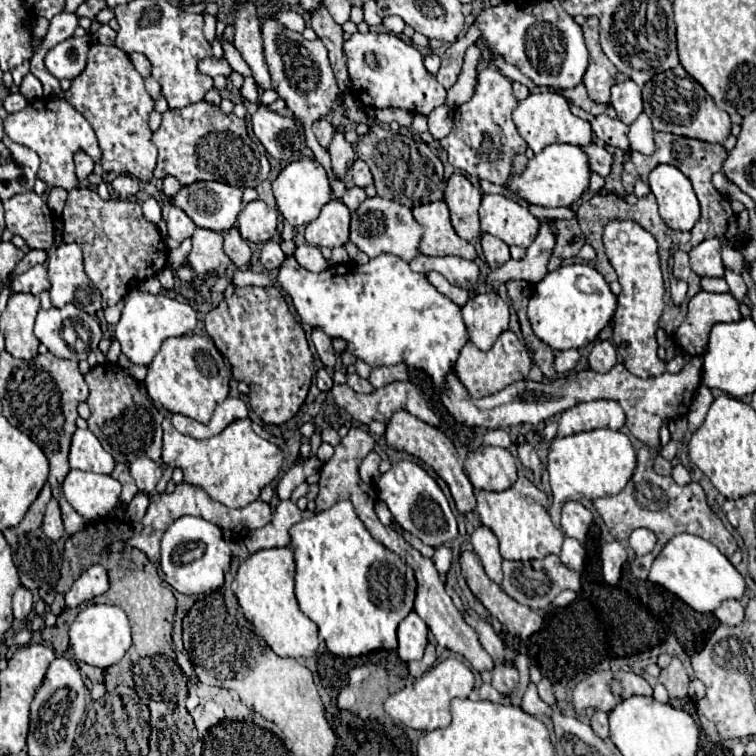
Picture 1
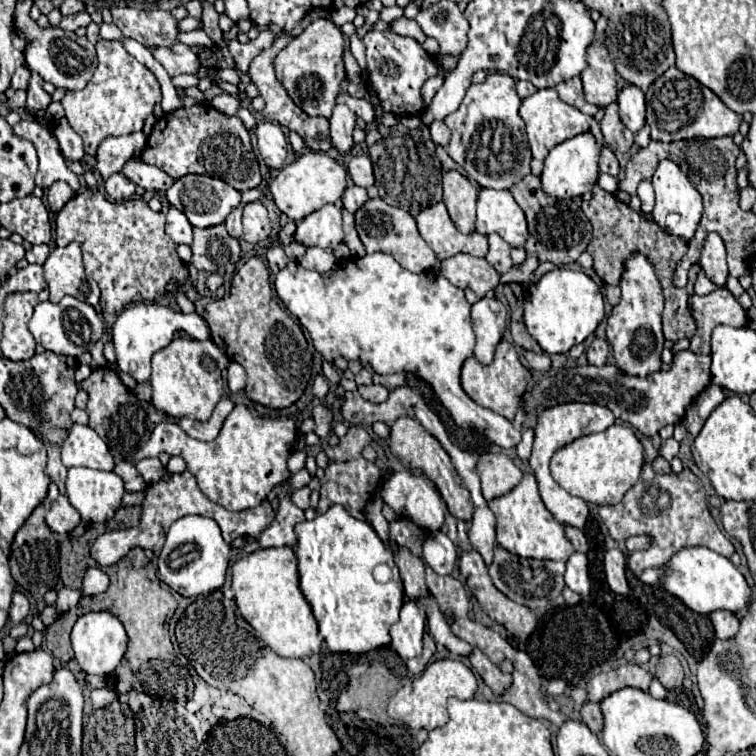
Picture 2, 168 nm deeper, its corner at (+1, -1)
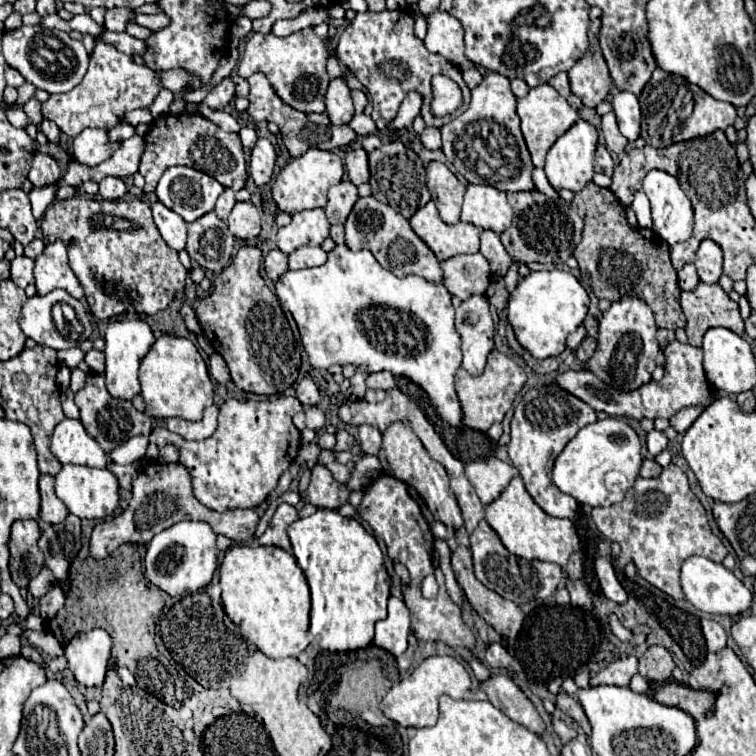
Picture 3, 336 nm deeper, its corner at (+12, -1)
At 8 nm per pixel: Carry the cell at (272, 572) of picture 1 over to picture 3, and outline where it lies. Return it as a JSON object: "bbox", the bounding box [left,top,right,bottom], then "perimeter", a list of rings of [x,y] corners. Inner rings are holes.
{"bbox":[220,546,310,658],"perimeter":[[[230,546],[220,564],[220,586],[228,618],[268,658],[298,656],[310,644],[310,588],[296,558],[286,550],[278,546]]]}

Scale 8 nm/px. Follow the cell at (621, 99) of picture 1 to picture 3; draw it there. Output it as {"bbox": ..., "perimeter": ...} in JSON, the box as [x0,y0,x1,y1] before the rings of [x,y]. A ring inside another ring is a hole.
{"bbox":[612,92,642,142],"perimeter":[[[618,92],[612,98],[612,104],[614,104],[614,114],[618,118],[620,132],[626,136],[626,140],[634,142],[640,136],[640,122],[642,122],[638,98],[632,92]]]}

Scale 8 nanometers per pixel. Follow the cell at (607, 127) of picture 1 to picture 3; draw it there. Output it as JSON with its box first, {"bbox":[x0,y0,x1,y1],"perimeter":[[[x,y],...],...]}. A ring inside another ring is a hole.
{"bbox":[602,112,628,154],"perimeter":[[[608,112],[608,114],[602,116],[602,132],[604,132],[604,138],[606,138],[606,148],[608,148],[608,150],[620,154],[620,152],[626,148],[628,140],[620,134],[614,112]]]}

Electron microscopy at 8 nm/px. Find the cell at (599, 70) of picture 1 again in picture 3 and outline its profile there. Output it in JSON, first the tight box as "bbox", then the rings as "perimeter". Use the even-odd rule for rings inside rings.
{"bbox":[568,20,612,108],"perimeter":[[[594,20],[588,30],[590,38],[588,52],[568,70],[572,92],[584,102],[584,106],[590,108],[596,108],[608,96],[608,90],[612,86],[608,66],[598,46],[598,32],[600,32],[600,20]]]}

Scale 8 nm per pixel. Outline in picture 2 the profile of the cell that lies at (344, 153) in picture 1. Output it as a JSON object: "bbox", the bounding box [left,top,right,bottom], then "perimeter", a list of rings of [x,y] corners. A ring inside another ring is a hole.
{"bbox":[331,104,355,152],"perimeter":[[[337,104],[331,116],[331,140],[333,140],[333,148],[337,152],[349,152],[353,146],[353,138],[351,132],[355,128],[355,114],[345,106],[345,104]]]}

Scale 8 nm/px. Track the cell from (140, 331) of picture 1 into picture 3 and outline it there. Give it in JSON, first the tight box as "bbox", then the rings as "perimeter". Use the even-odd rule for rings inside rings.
{"bbox":[106,320,154,400],"perimeter":[[[120,320],[120,322],[110,322],[106,328],[106,388],[110,392],[110,396],[118,398],[118,400],[132,400],[134,396],[140,394],[140,382],[138,382],[138,366],[142,362],[142,358],[146,356],[146,352],[150,350],[150,346],[154,344],[154,334],[150,330],[150,326],[144,320]]]}

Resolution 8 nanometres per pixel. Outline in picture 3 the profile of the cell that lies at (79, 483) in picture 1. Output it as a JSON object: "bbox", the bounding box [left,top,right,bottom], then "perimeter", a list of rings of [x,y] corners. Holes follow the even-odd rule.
{"bbox":[56,464,118,518],"perimeter":[[[68,464],[56,474],[56,496],[78,518],[110,518],[118,506],[118,480],[108,468]]]}

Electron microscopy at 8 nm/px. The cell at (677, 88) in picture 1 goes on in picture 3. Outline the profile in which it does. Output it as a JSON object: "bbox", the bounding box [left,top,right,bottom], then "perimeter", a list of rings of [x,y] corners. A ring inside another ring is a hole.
{"bbox":[640,68,736,148],"perimeter":[[[660,68],[640,94],[642,108],[642,138],[652,148],[666,148],[670,144],[708,136],[714,130],[726,130],[736,120],[736,108],[730,102],[722,102],[706,94],[702,88],[686,82],[682,76],[668,74]]]}

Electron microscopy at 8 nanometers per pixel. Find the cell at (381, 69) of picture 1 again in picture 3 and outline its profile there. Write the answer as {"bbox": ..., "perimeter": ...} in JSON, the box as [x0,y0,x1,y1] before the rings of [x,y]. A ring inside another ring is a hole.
{"bbox":[336,10,470,128],"perimeter":[[[408,10],[358,12],[356,18],[340,34],[338,46],[336,46],[336,56],[342,64],[346,64],[346,68],[370,92],[372,106],[374,106],[374,112],[372,112],[374,120],[378,120],[378,118],[392,120],[408,92],[418,92],[422,96],[420,116],[422,116],[426,126],[436,126],[436,128],[440,128],[440,126],[448,124],[450,120],[454,120],[456,116],[460,116],[470,102],[470,88],[462,80],[462,72],[456,70],[456,66],[452,66],[440,54],[432,54],[426,50],[424,40],[420,40],[414,34],[414,18]],[[436,74],[444,74],[444,76],[450,76],[452,80],[456,80],[458,86],[462,88],[462,94],[464,94],[462,108],[458,108],[454,114],[444,116],[444,118],[436,118],[430,112],[430,94],[432,94],[430,80]]]}

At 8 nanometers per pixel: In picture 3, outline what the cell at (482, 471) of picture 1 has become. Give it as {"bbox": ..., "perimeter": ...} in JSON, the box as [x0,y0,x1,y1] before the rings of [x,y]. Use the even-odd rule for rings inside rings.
{"bbox":[466,456,518,506],"perimeter":[[[496,456],[466,464],[466,478],[472,482],[484,506],[494,502],[514,476],[518,476],[518,470],[512,464],[498,460]]]}

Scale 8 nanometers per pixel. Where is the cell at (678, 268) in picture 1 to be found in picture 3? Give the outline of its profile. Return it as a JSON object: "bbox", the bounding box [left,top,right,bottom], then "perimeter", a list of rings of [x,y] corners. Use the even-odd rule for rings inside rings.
{"bbox":[572,182,686,328],"perimeter":[[[588,182],[576,192],[572,204],[584,220],[582,240],[574,248],[574,258],[578,260],[578,268],[582,266],[582,272],[590,278],[594,296],[616,302],[622,296],[630,296],[632,290],[654,312],[658,328],[684,328],[686,318],[680,308],[681,289],[668,256],[668,244],[652,230],[628,226],[626,208],[620,200],[608,188],[600,188],[594,182]]]}

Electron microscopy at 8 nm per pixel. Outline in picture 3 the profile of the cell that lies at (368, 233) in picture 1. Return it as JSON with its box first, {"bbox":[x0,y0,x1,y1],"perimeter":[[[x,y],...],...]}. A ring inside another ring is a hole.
{"bbox":[344,196,442,284],"perimeter":[[[374,196],[358,198],[358,202],[354,204],[344,226],[346,226],[346,244],[350,250],[368,248],[376,256],[380,266],[390,270],[398,278],[420,276],[434,284],[442,282],[442,268],[440,268],[440,262],[434,256],[434,252],[430,248],[426,248],[426,244],[412,230],[410,222],[402,214],[392,210],[388,204],[378,202]],[[394,244],[396,244],[396,248],[394,248]]]}

